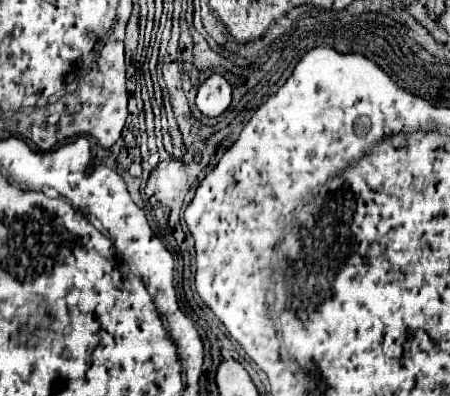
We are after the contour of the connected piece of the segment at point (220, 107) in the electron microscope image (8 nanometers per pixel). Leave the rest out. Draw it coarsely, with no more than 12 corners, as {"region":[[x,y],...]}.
{"region":[[220,73],[202,81],[196,107],[208,117],[228,109],[232,85]]}

